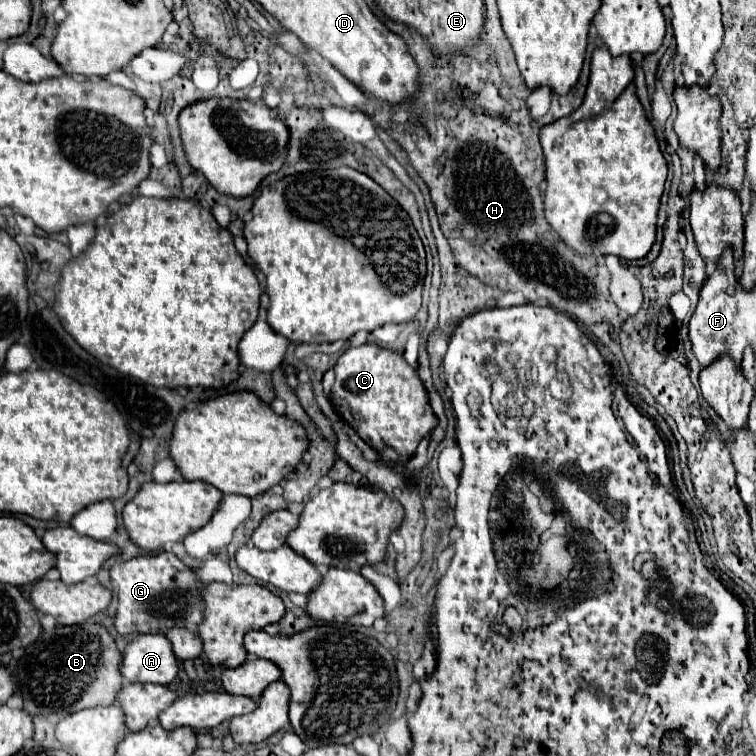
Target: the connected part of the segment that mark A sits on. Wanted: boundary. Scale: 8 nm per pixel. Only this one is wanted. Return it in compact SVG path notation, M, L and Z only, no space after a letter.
M140 633L122 651L120 673L128 683L168 685L176 679L178 661L164 635Z

